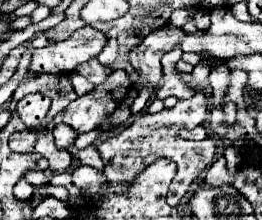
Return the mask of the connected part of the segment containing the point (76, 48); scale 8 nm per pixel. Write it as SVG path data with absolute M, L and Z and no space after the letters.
M85 25L77 29L69 39L57 41L43 49L37 49L29 67L29 75L33 73L69 73L77 65L97 57L105 47L105 33Z

